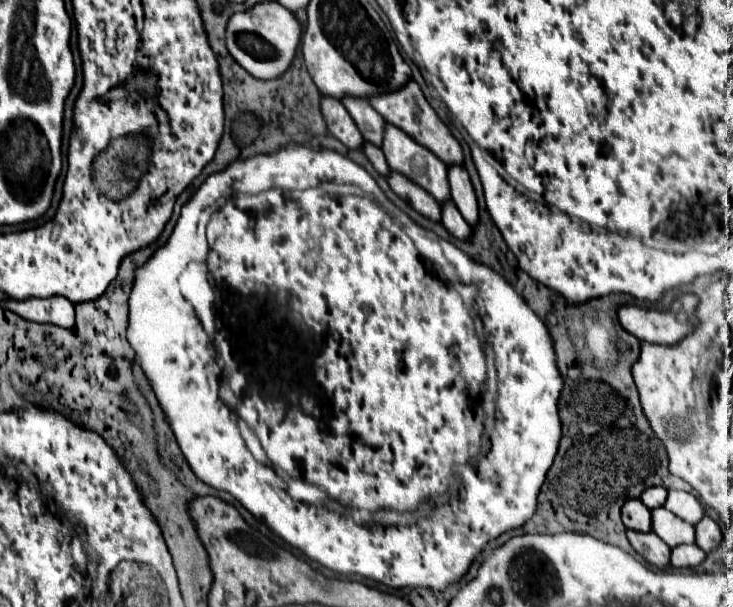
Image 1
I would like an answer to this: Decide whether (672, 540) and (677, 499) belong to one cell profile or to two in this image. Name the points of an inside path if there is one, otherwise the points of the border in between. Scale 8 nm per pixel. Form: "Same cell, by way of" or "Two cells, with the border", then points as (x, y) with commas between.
Two cells, with the border (664, 507), (679, 516), (679, 518), (695, 525)

